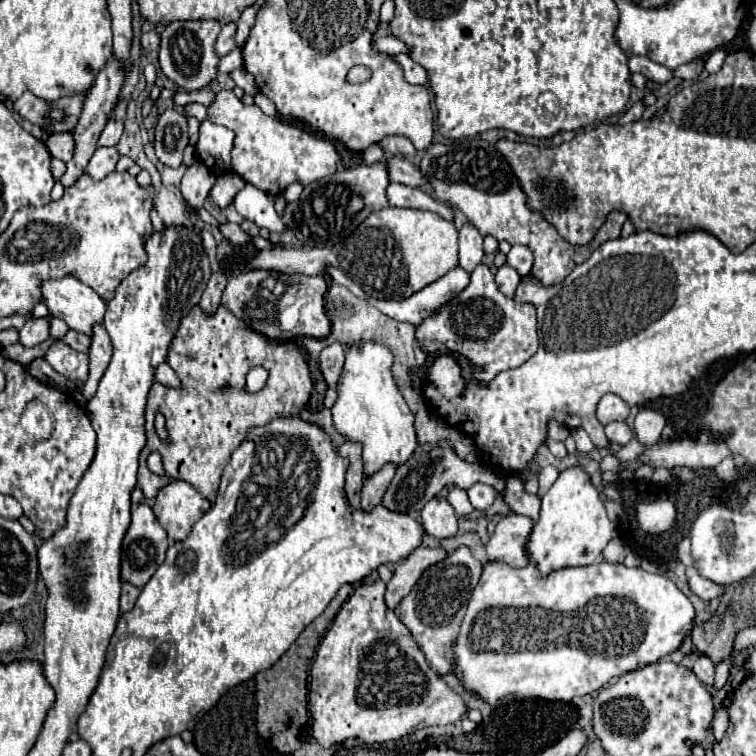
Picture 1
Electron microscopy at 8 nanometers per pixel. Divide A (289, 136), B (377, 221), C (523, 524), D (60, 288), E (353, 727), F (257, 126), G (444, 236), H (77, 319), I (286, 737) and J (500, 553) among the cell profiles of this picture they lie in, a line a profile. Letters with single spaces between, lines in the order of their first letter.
A F
B G
C J
D H
E
I

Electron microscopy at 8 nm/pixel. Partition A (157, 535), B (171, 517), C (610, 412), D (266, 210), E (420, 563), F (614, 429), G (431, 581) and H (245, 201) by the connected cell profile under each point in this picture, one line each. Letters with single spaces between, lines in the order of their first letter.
A
B
C
D H
E
F
G

